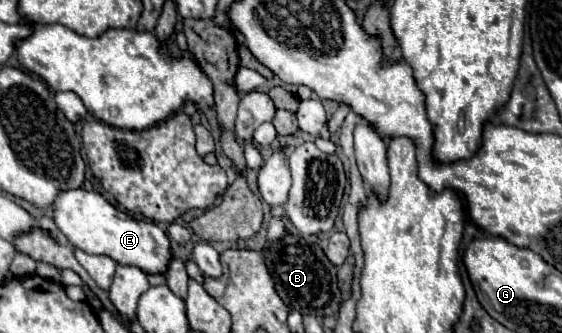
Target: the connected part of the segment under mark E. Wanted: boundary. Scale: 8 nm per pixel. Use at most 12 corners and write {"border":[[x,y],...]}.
{"border":[[60,192],[54,222],[74,248],[146,274],[174,258],[158,224],[98,192]]}

